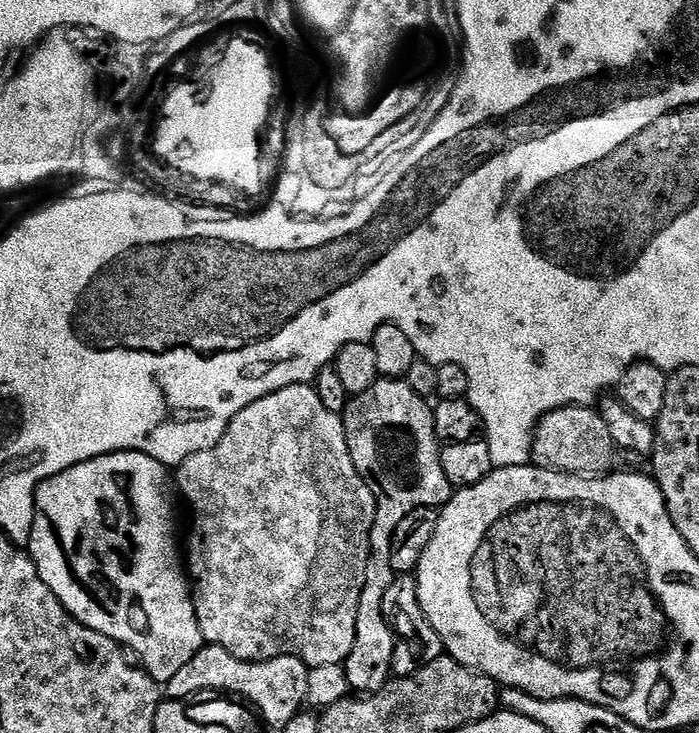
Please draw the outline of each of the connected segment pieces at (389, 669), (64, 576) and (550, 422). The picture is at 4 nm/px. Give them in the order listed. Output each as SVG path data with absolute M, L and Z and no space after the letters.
M381 378L362 394L351 397L342 413L346 442L350 446L350 458L354 458L354 466L368 482L376 499L376 517L372 527L372 552L368 556L366 566L366 582L362 586L362 598L358 602L358 618L354 630L354 646L345 658L343 667L348 679L349 689L356 694L371 694L382 690L394 672L394 661L397 657L397 639L382 610L382 598L386 598L386 590L390 590L397 572L392 568L392 536L398 530L402 518L414 510L425 506L443 506L452 499L454 489L446 478L446 470L442 470L440 457L441 442L434 430L433 405L414 390L410 390L407 379Z
M107 452L105 456L95 456L93 460L70 466L62 470L62 474L54 474L49 480L40 483L36 491L36 513L32 519L30 537L30 555L38 566L38 574L42 582L46 582L50 590L54 590L64 609L78 622L82 622L90 630L98 630L98 634L106 634L106 638L116 641L129 653L137 652L144 671L150 673L161 686L167 685L168 680L178 674L178 670L196 651L205 647L204 635L196 617L196 604L192 600L192 584L182 559L182 544L181 541L180 544L176 541L176 512L172 509L172 492L174 496L174 484L170 479L169 469L154 458L141 452Z
M595 407L559 408L540 420L536 438L532 443L532 459L535 467L549 468L555 472L569 472L571 476L595 478L607 473L613 467L612 459L618 456L618 449L602 422Z

